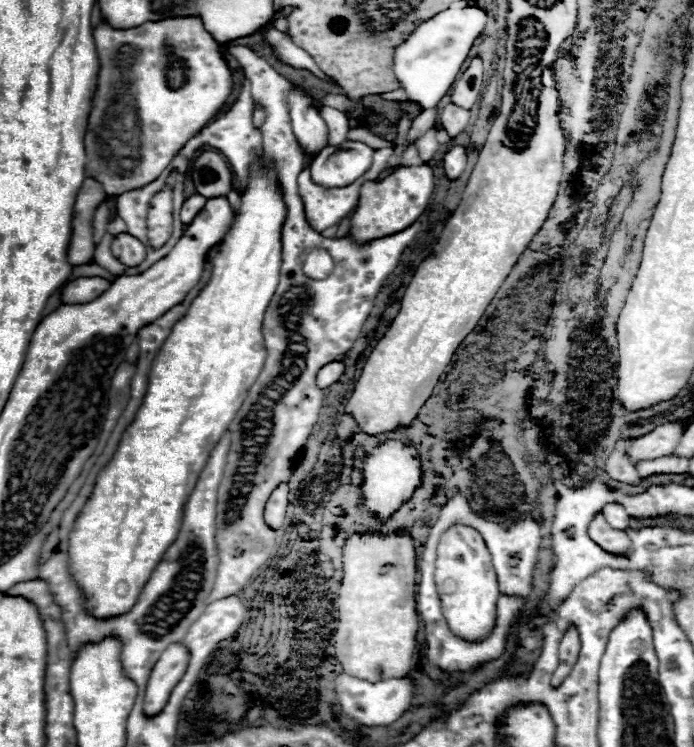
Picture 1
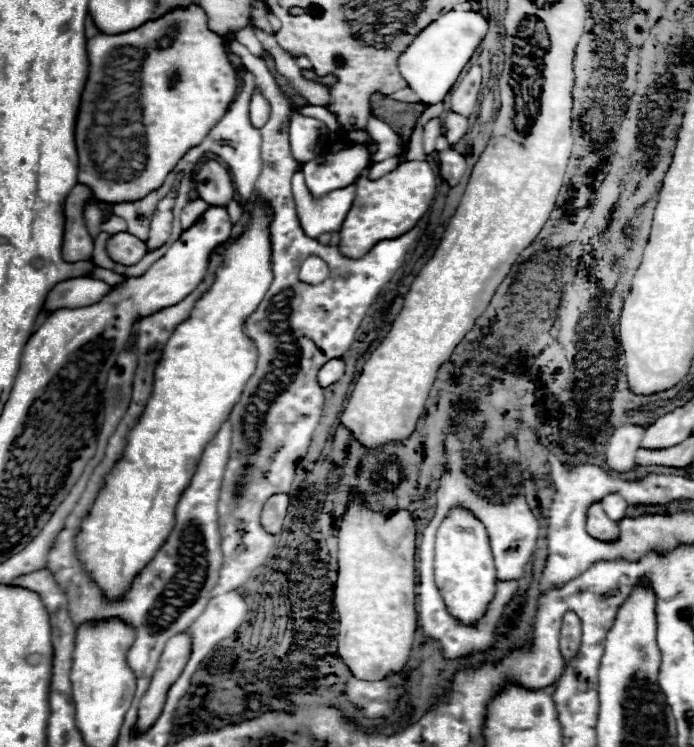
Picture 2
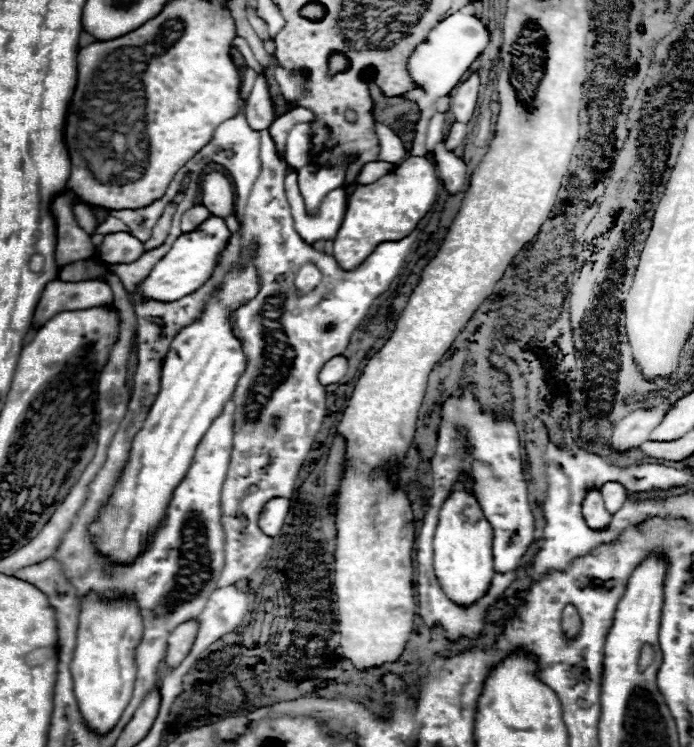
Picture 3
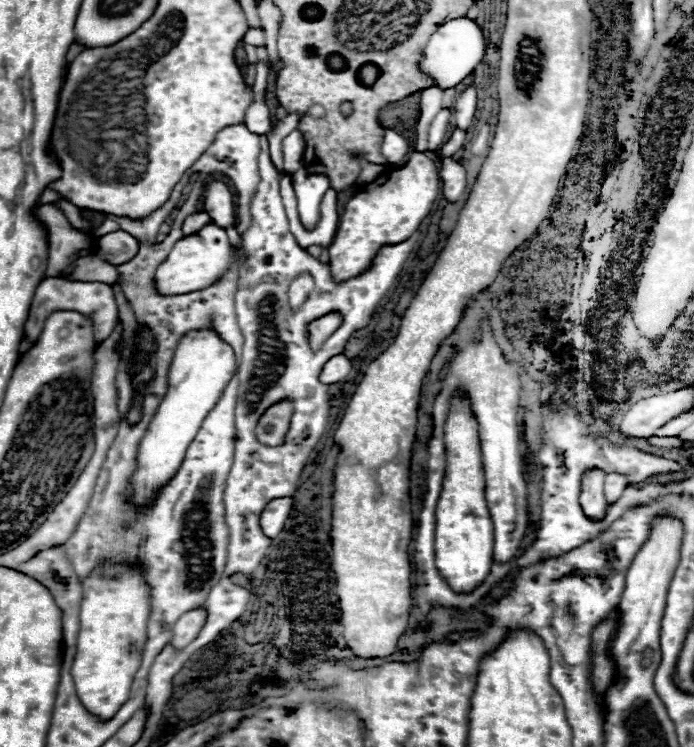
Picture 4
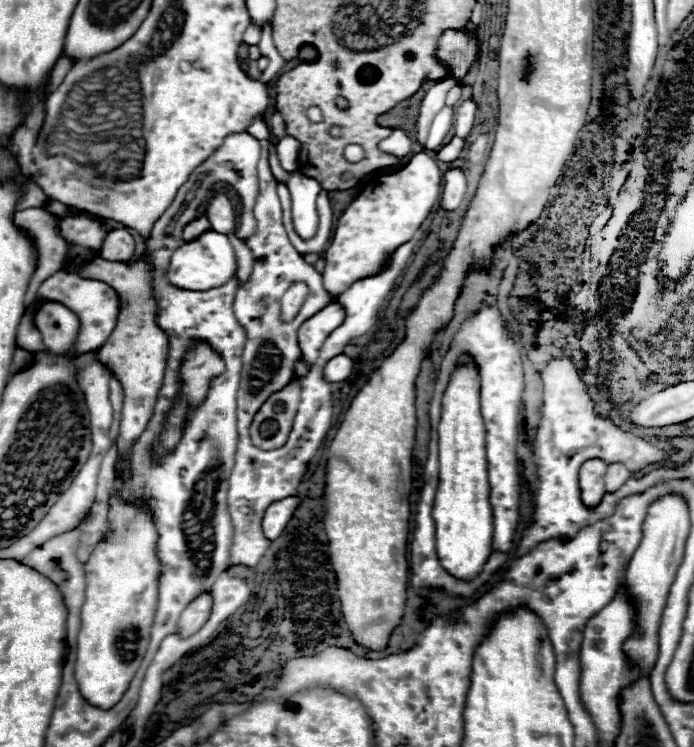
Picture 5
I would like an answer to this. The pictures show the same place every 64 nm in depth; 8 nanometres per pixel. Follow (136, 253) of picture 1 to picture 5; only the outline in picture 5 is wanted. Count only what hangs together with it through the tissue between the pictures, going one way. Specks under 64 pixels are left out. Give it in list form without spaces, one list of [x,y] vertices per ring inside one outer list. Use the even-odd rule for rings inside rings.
[[[112,230],[104,238],[104,244],[98,256],[110,262],[128,262],[134,256],[134,248],[136,244],[128,230]]]

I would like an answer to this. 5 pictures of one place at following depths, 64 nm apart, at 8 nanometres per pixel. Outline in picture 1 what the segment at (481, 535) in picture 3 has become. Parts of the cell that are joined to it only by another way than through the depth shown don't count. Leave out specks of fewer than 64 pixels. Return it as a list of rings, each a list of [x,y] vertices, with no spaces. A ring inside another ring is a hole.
[[[456,526],[448,530],[438,544],[436,558],[436,588],[440,592],[444,618],[448,620],[448,628],[456,632],[462,640],[480,642],[492,634],[496,626],[496,602],[500,596],[496,572],[492,568],[490,552],[482,540],[482,536],[464,526]]]

